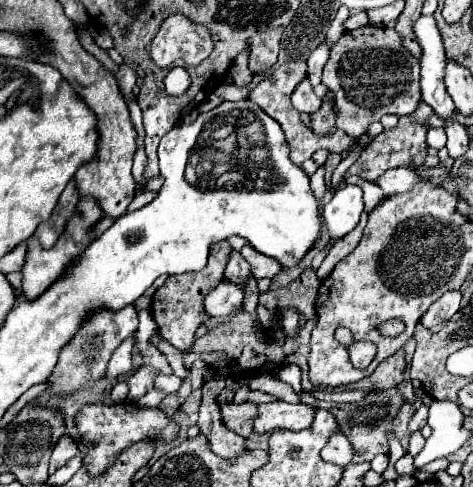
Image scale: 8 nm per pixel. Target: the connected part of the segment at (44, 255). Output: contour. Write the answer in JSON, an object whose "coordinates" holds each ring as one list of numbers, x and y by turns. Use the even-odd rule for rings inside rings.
{"coordinates":[[80,199,78,203,78,211,74,215,74,219,68,221,66,225,66,231,60,235,58,243,52,247,52,249,42,249,38,245,38,241,34,237,30,237,28,241,28,255,26,255,26,263,24,263,24,269,22,269,22,293,28,297,28,299,36,299,38,295,42,295,46,291,46,287,50,287,62,273,64,269,68,267,70,259,76,257,80,251,84,251,88,247,88,235,86,235,86,229,90,225,94,225,98,219,102,217,102,211,96,207,94,199]]}

